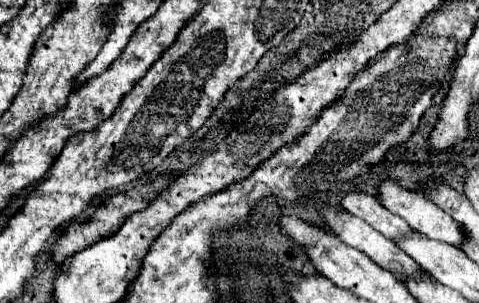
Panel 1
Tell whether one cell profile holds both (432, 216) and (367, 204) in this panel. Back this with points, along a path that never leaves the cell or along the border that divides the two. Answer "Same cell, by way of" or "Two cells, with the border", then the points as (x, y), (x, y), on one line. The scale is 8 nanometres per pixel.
Two cells, with the border (377, 196), (380, 205), (389, 212), (395, 213), (404, 219), (413, 229), (413, 232)

